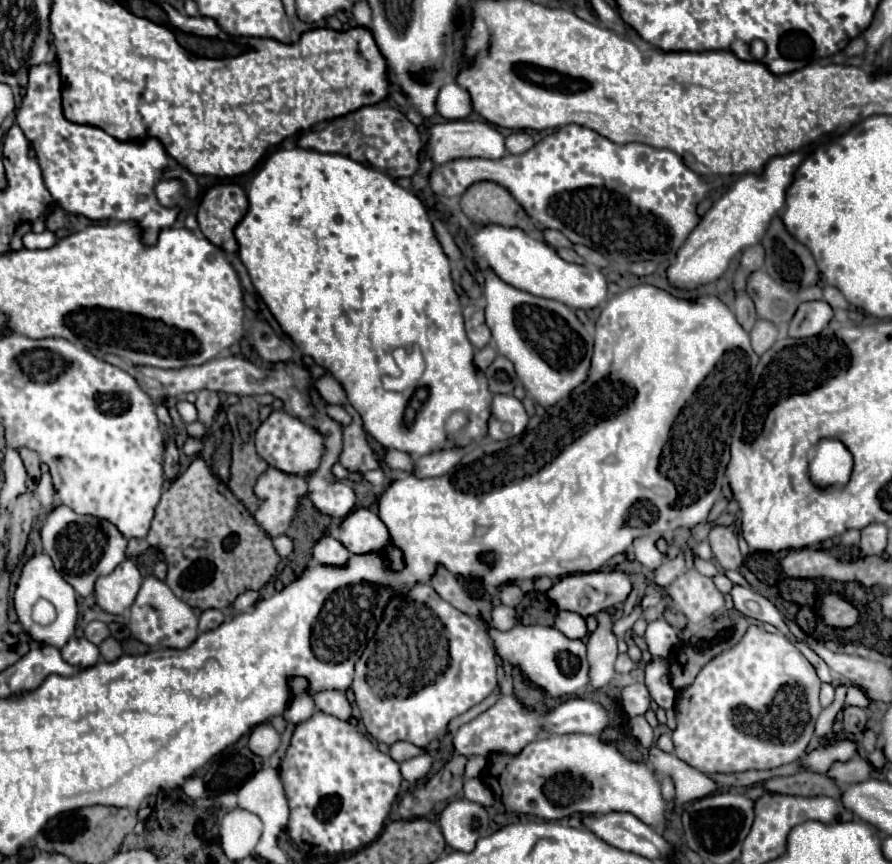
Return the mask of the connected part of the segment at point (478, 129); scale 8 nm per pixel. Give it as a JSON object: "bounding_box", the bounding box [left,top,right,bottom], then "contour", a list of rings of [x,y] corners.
{"bounding_box":[430,120,506,164],"contour":[[[454,120],[454,122],[446,122],[446,124],[436,124],[430,128],[430,156],[434,160],[434,164],[446,164],[450,160],[456,158],[488,158],[488,160],[498,160],[502,156],[506,156],[506,146],[504,146],[504,136],[490,126],[488,122],[476,120]]]}

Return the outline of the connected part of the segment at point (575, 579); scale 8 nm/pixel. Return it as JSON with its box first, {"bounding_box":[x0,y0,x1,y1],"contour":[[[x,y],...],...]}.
{"bounding_box":[546,570,632,618],"contour":[[[598,570],[598,572],[590,572],[590,574],[562,576],[546,594],[560,610],[572,610],[572,612],[578,612],[580,616],[586,618],[588,614],[596,614],[602,608],[624,602],[628,598],[630,590],[632,590],[632,580],[630,580],[630,576],[626,572]]]}

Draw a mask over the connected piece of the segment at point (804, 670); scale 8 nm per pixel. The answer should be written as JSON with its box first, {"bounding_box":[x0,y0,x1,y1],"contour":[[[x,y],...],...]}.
{"bounding_box":[672,624,822,774],"contour":[[[750,624],[746,634],[742,636],[742,642],[738,642],[736,646],[732,646],[730,650],[724,650],[722,654],[714,656],[700,672],[698,678],[686,686],[686,690],[680,690],[676,696],[676,730],[672,732],[672,742],[674,742],[674,756],[678,756],[680,760],[684,760],[686,764],[690,764],[692,768],[704,772],[704,774],[738,774],[738,772],[748,772],[748,770],[772,770],[784,764],[790,764],[794,760],[798,760],[808,742],[814,736],[814,722],[818,718],[818,714],[822,712],[820,702],[818,702],[818,692],[820,692],[820,678],[814,670],[814,666],[804,658],[804,654],[782,634],[782,632],[766,632],[760,624]]]}

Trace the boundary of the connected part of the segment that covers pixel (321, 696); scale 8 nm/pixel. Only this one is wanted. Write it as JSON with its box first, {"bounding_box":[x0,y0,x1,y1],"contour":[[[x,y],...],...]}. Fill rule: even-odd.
{"bounding_box":[314,690,352,720],"contour":[[[320,690],[318,694],[314,694],[314,702],[318,710],[342,720],[348,720],[352,714],[350,702],[346,700],[346,694],[342,690]]]}

